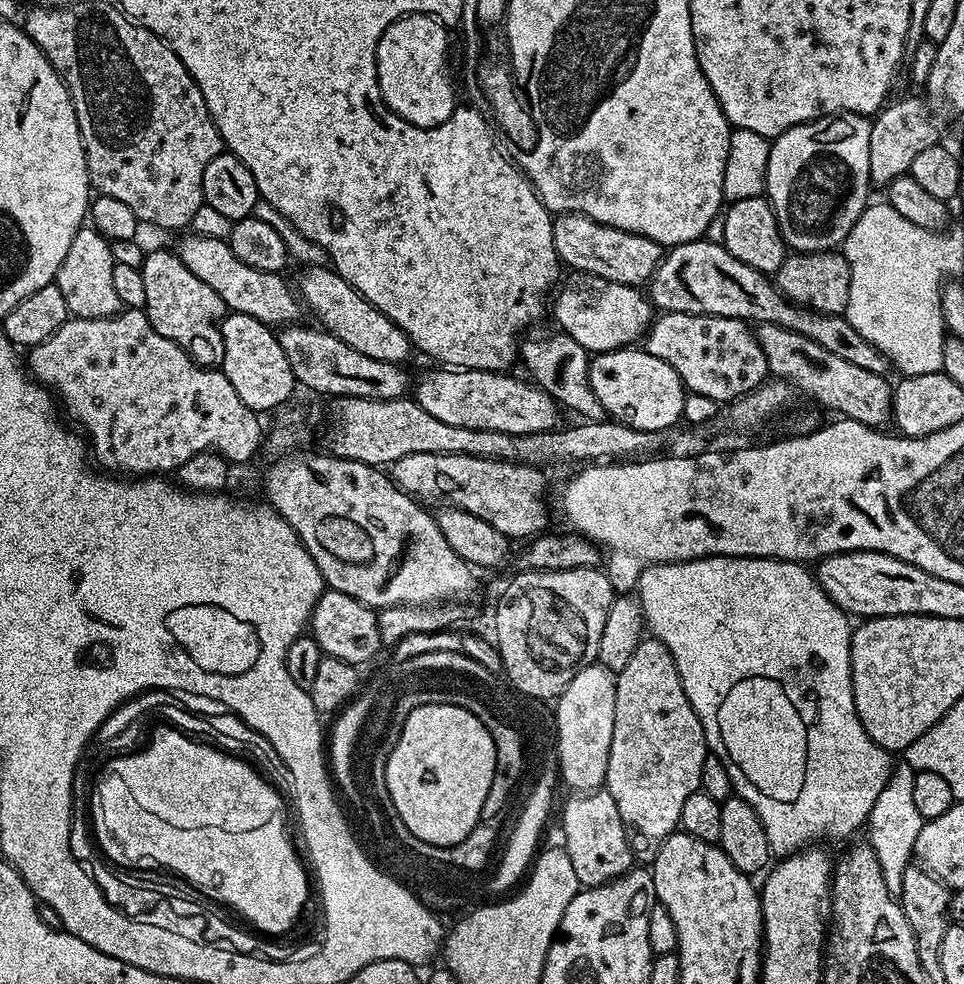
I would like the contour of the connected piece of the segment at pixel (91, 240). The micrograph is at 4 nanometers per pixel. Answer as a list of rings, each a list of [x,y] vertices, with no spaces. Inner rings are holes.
[[[85,226],[74,234],[74,242],[70,242],[70,250],[66,254],[62,266],[58,266],[55,284],[62,290],[62,298],[66,298],[69,317],[77,320],[90,318],[106,318],[121,311],[122,305],[114,290],[114,266],[117,264],[111,256],[110,241],[91,226]]]

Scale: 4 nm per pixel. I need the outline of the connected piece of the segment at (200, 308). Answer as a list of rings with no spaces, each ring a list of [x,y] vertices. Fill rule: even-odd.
[[[164,248],[157,252],[149,251],[139,270],[146,289],[146,302],[142,310],[147,314],[150,326],[154,326],[162,338],[170,338],[170,342],[183,348],[197,364],[219,365],[224,358],[220,322],[226,315],[222,298],[218,298],[218,294],[214,294],[206,282],[190,274],[175,251],[167,252]]]

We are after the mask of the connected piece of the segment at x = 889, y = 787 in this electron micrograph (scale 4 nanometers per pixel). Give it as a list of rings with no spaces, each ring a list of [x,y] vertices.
[[[897,763],[888,776],[886,786],[879,792],[874,809],[867,818],[867,843],[878,856],[887,889],[890,890],[894,898],[898,898],[902,892],[902,877],[915,853],[918,834],[921,832],[924,821],[914,803],[915,777],[916,773],[909,764]]]

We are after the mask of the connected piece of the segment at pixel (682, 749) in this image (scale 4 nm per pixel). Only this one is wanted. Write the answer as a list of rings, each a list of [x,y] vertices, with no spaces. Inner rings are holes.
[[[641,639],[630,662],[615,673],[614,734],[608,755],[606,791],[614,798],[628,832],[628,845],[641,865],[651,865],[662,842],[680,828],[682,805],[700,787],[702,762],[710,749],[702,722],[682,690],[674,658],[662,641]]]

